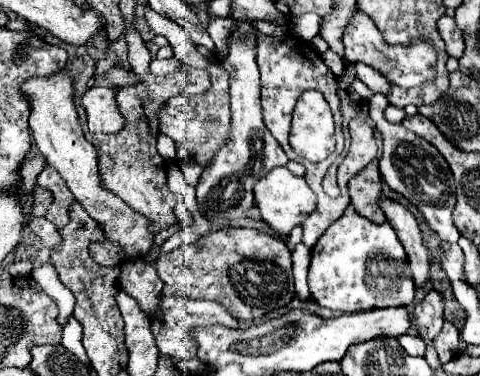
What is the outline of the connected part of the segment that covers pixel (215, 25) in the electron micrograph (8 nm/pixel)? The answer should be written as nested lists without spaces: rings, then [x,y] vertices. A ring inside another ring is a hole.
[[[213,18],[213,20],[209,22],[207,32],[209,32],[209,36],[213,38],[213,42],[215,42],[215,46],[217,46],[217,56],[219,56],[219,58],[225,58],[225,56],[227,56],[227,42],[225,42],[225,38],[227,38],[227,32],[229,32],[229,30],[231,30],[231,20]]]

